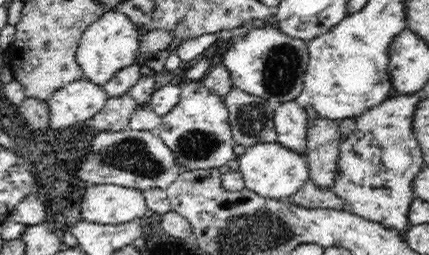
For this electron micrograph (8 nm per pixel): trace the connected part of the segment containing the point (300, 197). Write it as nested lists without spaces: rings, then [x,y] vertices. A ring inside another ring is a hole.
[[[308,180],[295,195],[291,195],[291,204],[305,208],[345,209],[343,198],[331,188],[321,188],[315,182]]]

